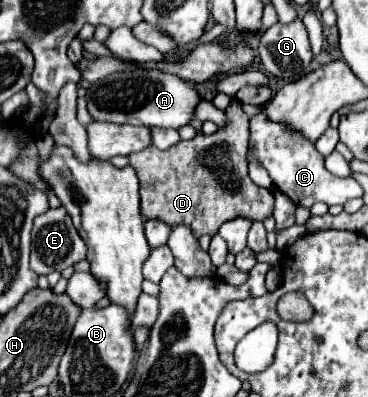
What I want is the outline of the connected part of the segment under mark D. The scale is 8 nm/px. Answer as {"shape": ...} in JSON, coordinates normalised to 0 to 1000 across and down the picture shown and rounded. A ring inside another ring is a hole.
{"shape":[[[628,257],[628,267],[611,277],[622,312],[606,327],[590,327],[584,338],[535,338],[524,353],[497,353],[476,378],[421,378],[421,368],[405,368],[399,378],[367,383],[351,393],[356,418],[367,423],[378,458],[383,458],[383,529],[394,549],[443,549],[459,569],[508,564],[519,569],[530,594],[573,589],[584,594],[595,569],[628,549],[660,544],[677,554],[720,554],[742,539],[742,484],[726,474],[698,469],[677,438],[671,438],[671,363],[677,363],[677,297],[655,282],[649,257]]]}

